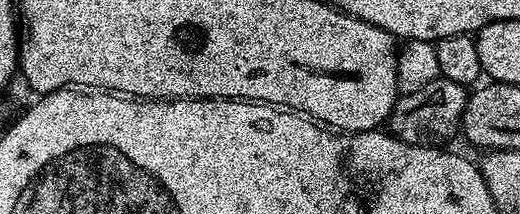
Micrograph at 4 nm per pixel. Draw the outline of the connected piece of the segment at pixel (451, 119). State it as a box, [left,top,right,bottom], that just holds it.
[388,78,466,147]

